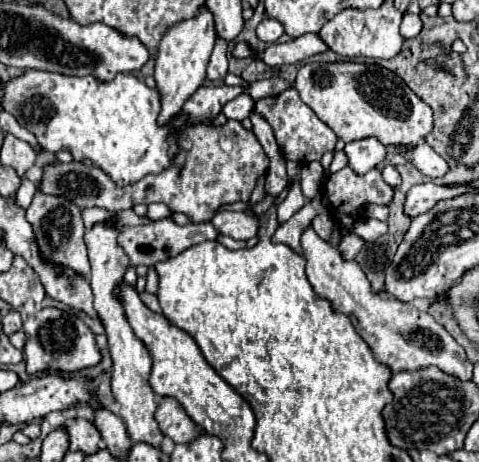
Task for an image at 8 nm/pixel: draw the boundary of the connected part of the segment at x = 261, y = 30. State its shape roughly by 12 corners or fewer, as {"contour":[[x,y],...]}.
{"contour":[[266,16],[256,34],[272,44],[284,34],[278,20]]}

